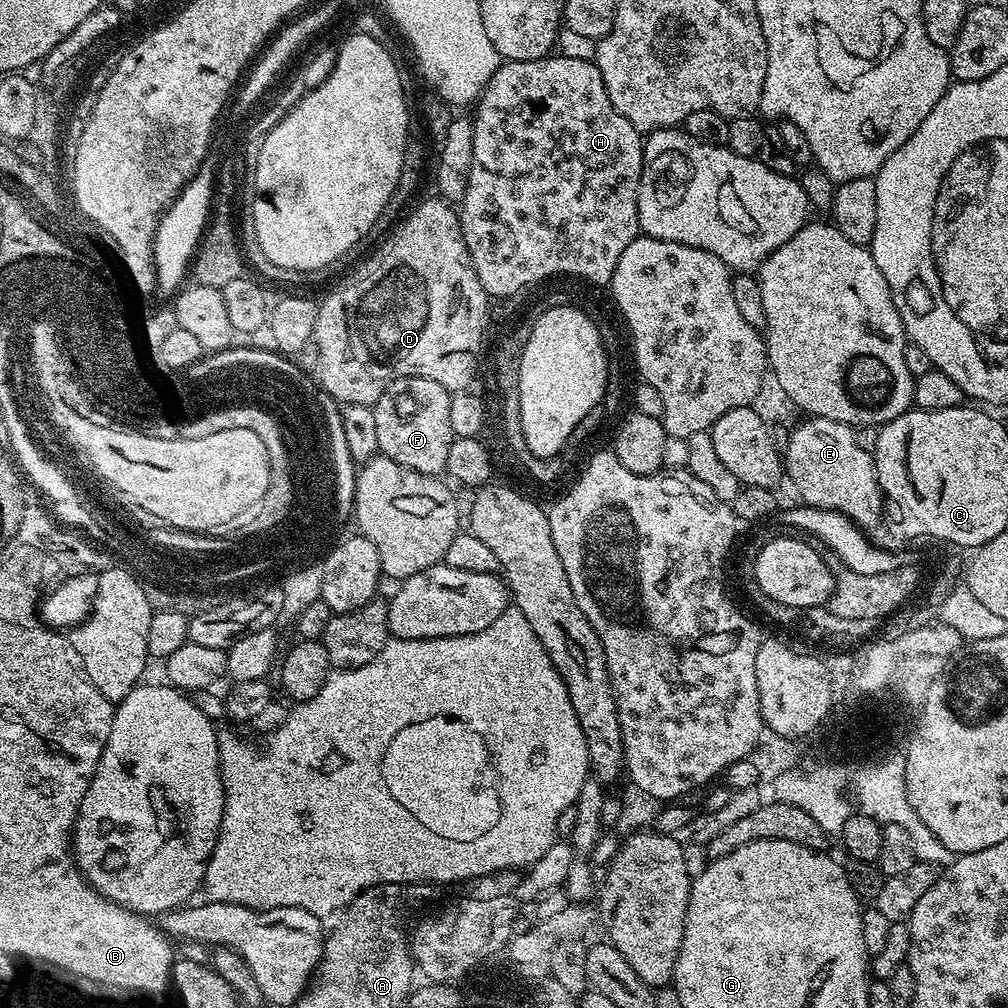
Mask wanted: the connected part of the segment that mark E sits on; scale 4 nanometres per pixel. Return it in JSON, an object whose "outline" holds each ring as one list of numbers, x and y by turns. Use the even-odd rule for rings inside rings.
{"outline":[[809,417,790,433,784,453,785,469,801,500,809,507,839,511,863,531,870,532,884,514,884,495,877,482,875,459,854,439,855,429,824,417]]}

